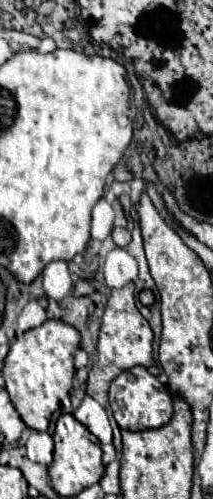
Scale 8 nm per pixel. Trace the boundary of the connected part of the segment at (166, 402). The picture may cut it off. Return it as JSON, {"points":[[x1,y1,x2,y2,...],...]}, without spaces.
{"points":[[134,366,126,372,122,372,112,384,110,384,110,406,114,412,114,418,120,428,126,430,148,430,148,428,160,428,170,422,172,418,172,396,168,388,148,372,144,366]]}

